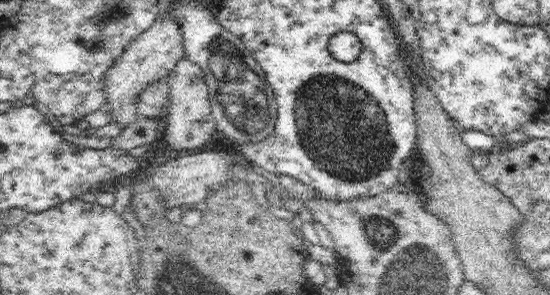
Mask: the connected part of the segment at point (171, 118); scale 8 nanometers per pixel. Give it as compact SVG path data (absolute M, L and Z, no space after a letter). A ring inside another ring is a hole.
M183 57L177 61L173 72L166 77L169 85L169 102L166 105L167 126L163 137L170 147L177 150L197 149L210 140L215 127L215 119L211 113L209 87L205 75L198 64Z

